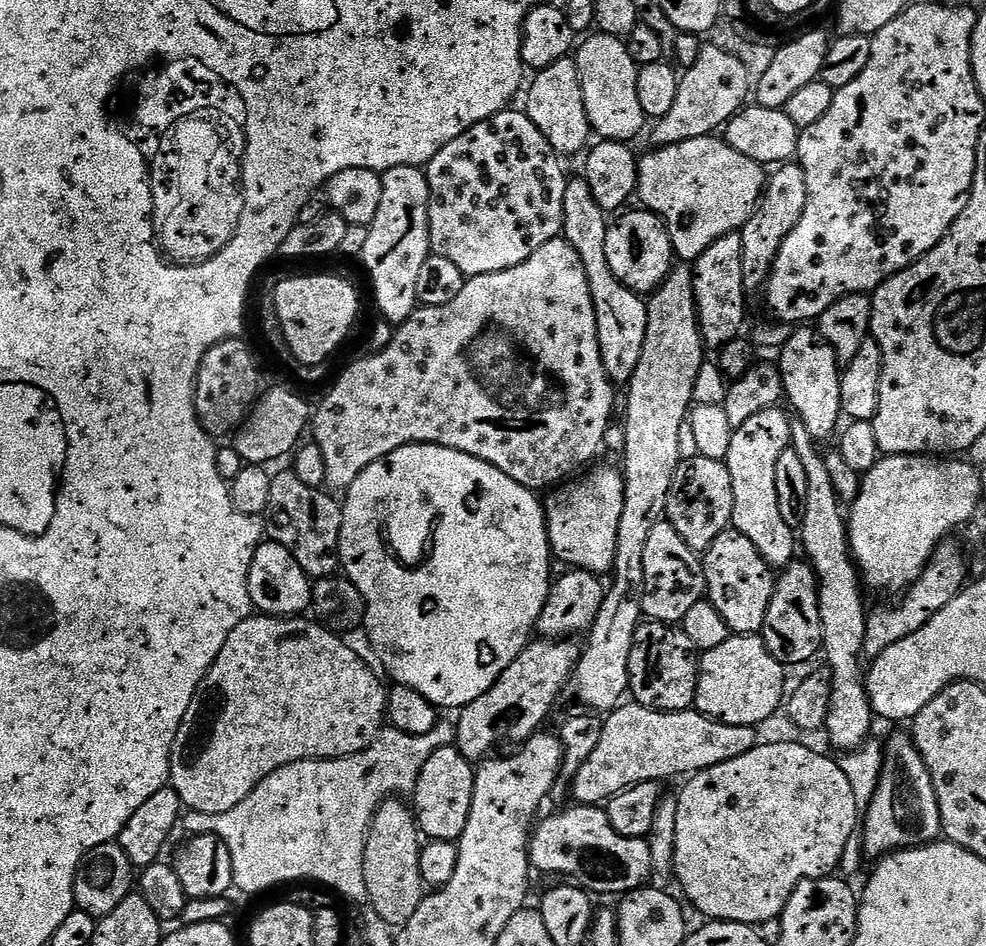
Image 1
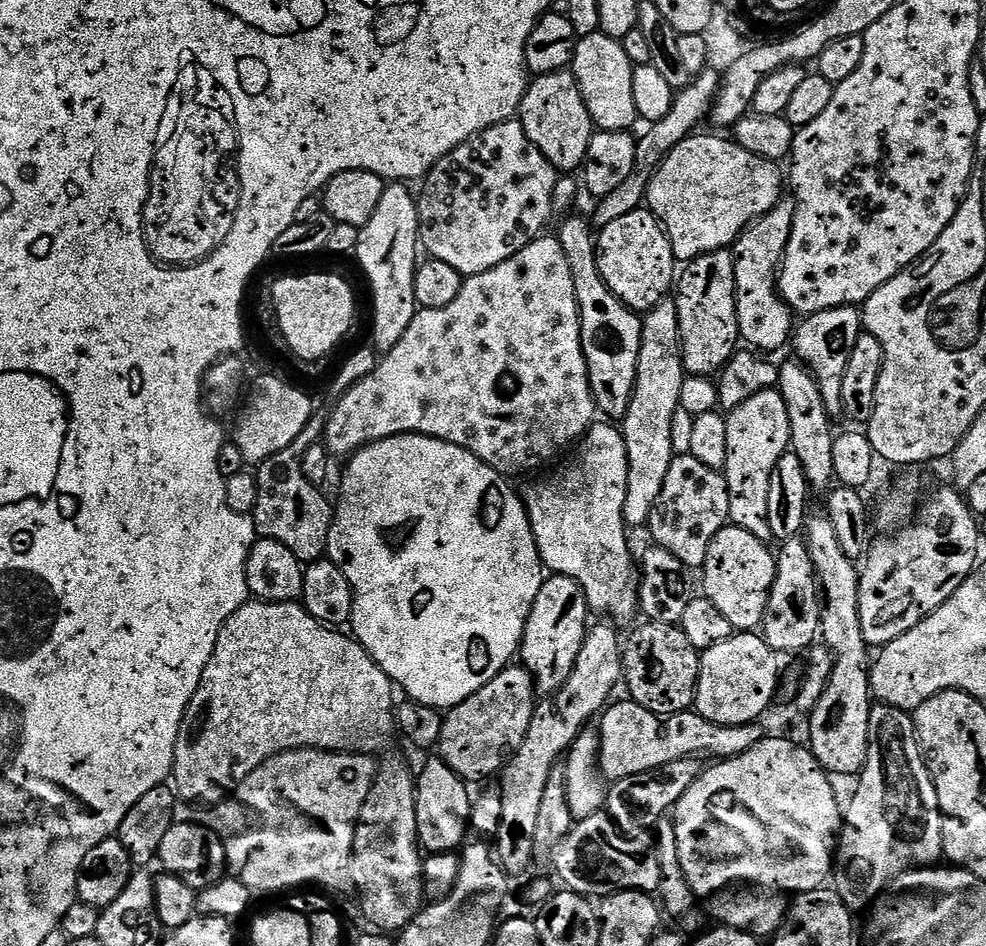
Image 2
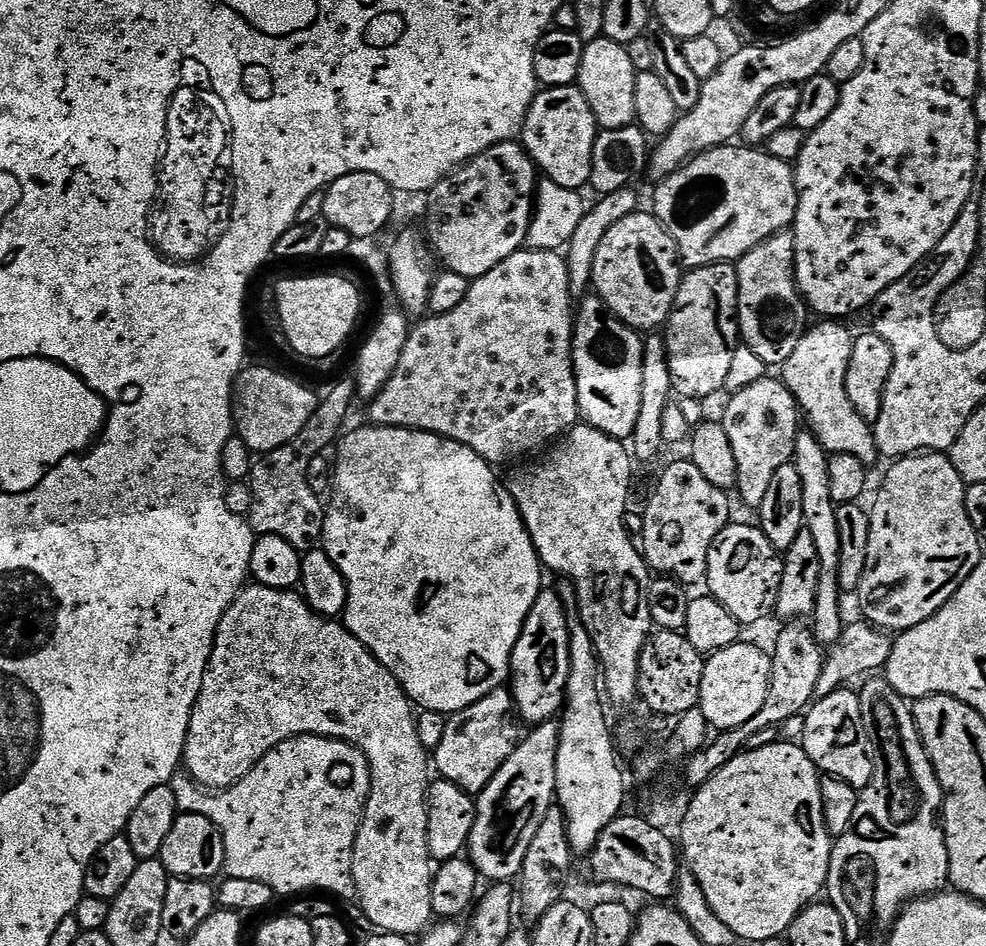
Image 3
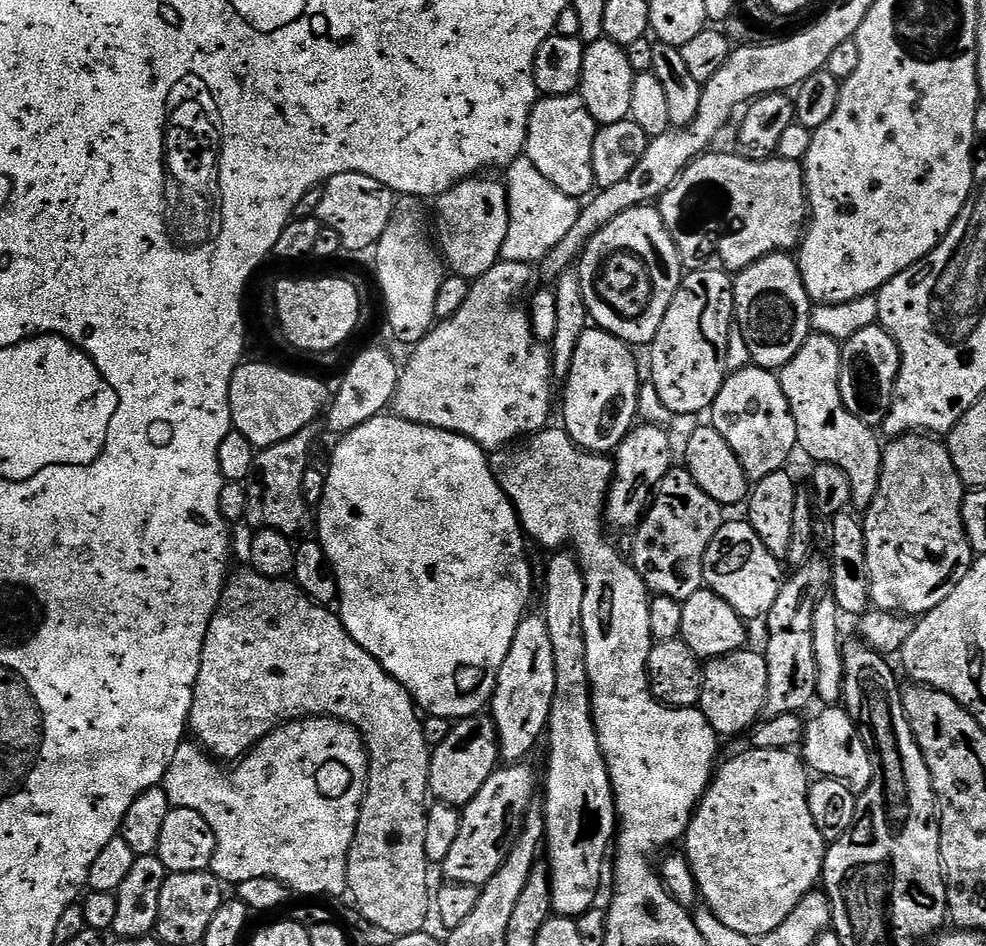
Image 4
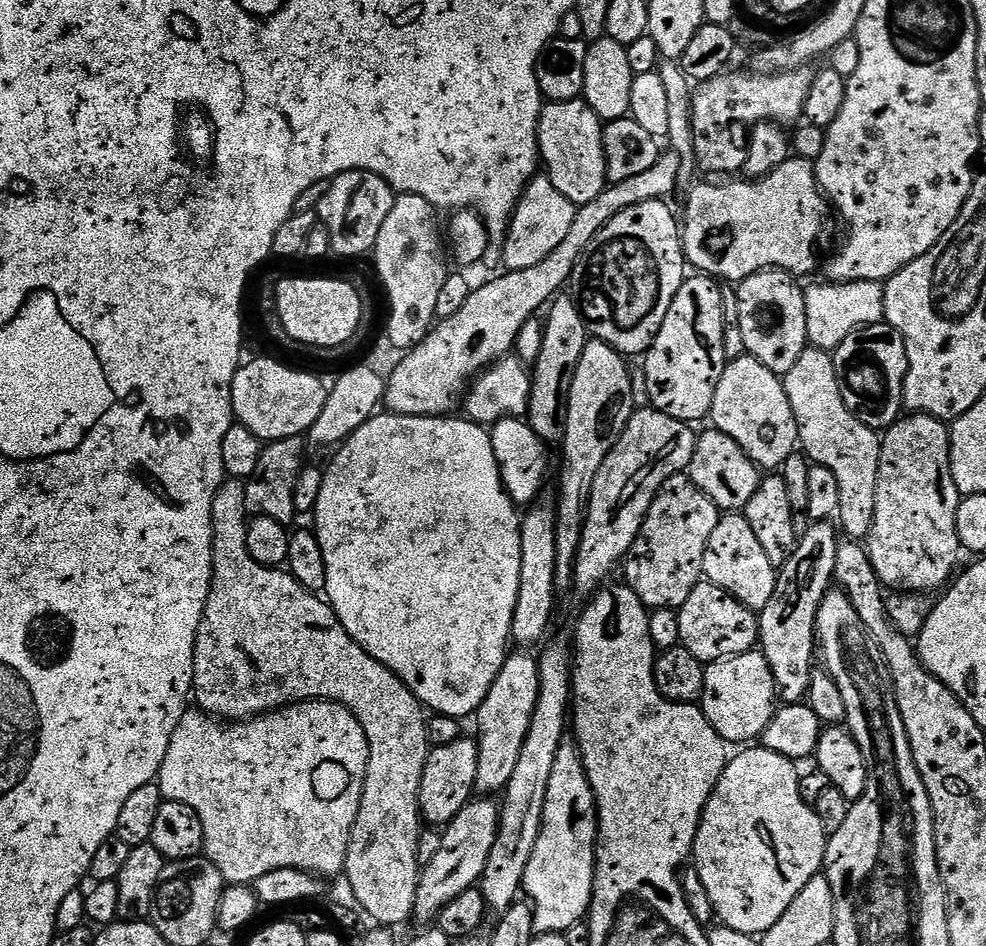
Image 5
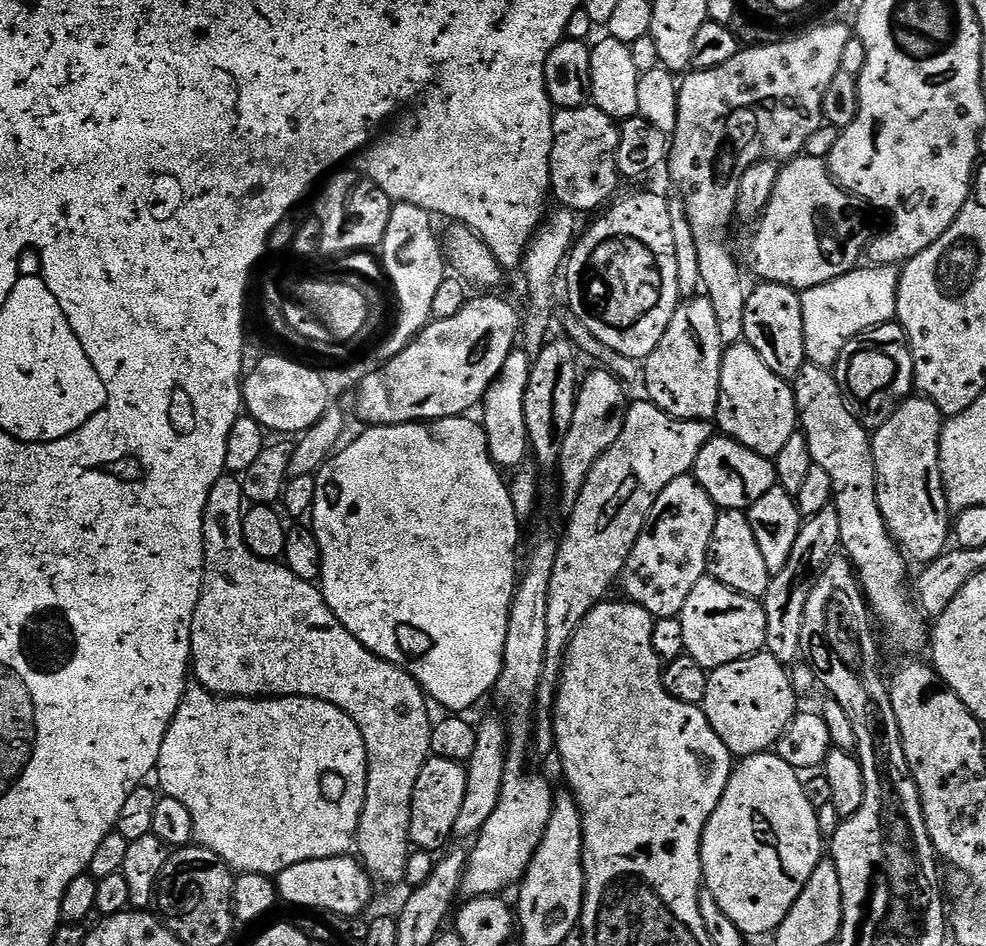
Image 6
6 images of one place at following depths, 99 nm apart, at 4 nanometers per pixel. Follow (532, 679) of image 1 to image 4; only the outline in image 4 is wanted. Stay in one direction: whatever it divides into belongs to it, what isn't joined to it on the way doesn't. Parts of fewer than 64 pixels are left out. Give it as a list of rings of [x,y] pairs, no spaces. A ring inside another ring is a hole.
[[[491,715],[465,716],[453,723],[446,742],[431,749],[428,762],[428,791],[439,803],[460,810],[486,786],[486,782],[501,763],[500,739]]]

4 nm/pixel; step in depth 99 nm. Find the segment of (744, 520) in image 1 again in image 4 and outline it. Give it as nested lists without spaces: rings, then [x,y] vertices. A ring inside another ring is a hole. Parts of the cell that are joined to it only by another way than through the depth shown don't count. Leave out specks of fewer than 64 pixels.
[[[749,366],[746,368],[737,368],[726,379],[724,379],[724,385],[722,390],[718,390],[718,398],[714,398],[710,409],[711,427],[718,430],[718,434],[722,434],[722,438],[726,438],[726,442],[730,442],[730,450],[734,450],[734,454],[738,454],[738,462],[742,462],[742,470],[748,475],[749,481],[755,482],[766,478],[766,474],[774,474],[781,471],[785,467],[784,464],[792,456],[792,451],[797,451],[798,445],[796,442],[796,427],[794,426],[794,414],[790,410],[790,406],[786,402],[786,394],[782,394],[782,386],[780,385],[780,377],[775,371],[767,368],[758,368],[755,366]]]

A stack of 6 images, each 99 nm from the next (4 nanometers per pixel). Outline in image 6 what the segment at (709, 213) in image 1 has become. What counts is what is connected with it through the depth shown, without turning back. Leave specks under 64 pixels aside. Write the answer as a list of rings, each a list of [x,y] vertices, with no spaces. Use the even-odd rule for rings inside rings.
[[[801,154],[780,169],[774,194],[755,225],[752,268],[761,281],[803,290],[844,276],[861,263],[873,239],[864,201],[840,187],[824,160]]]

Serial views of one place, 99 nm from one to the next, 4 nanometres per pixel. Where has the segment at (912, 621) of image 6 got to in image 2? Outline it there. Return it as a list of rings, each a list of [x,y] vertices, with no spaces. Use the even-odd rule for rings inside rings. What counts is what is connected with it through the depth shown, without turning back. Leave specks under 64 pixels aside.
[[[859,307],[831,308],[814,312],[803,317],[794,332],[795,355],[801,364],[811,372],[818,382],[829,413],[836,414],[843,409],[842,382],[846,374],[846,366],[850,362],[850,354],[854,354],[854,346],[862,335],[862,312]]]

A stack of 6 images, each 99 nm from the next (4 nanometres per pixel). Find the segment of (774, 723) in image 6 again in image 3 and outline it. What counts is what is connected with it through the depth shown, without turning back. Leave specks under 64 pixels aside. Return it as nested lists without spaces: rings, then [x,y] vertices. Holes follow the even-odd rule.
[[[737,642],[722,650],[711,653],[704,661],[702,670],[702,690],[698,710],[713,729],[721,732],[740,728],[766,702],[768,687],[772,685],[772,657],[767,651],[752,644]]]

